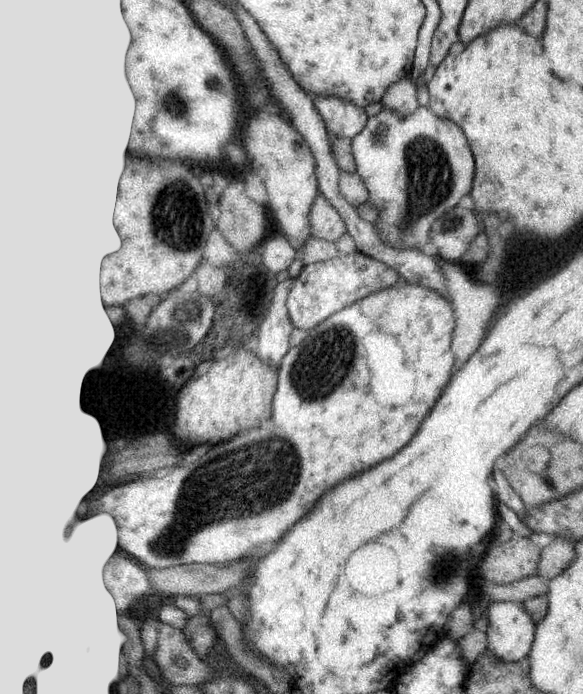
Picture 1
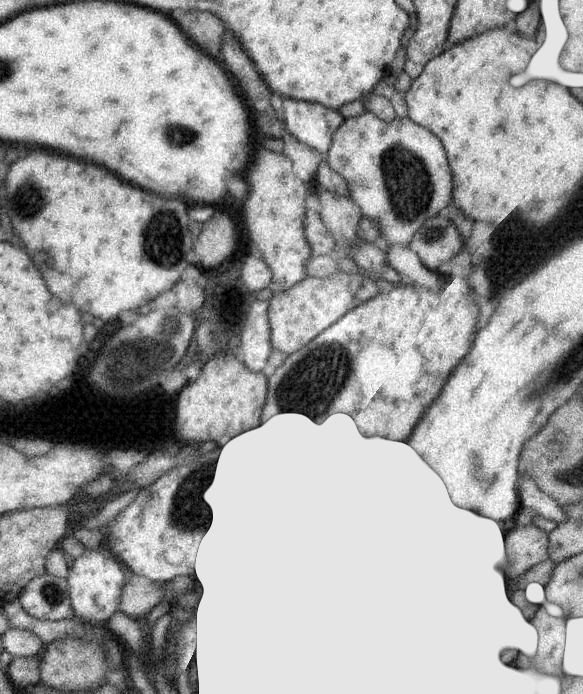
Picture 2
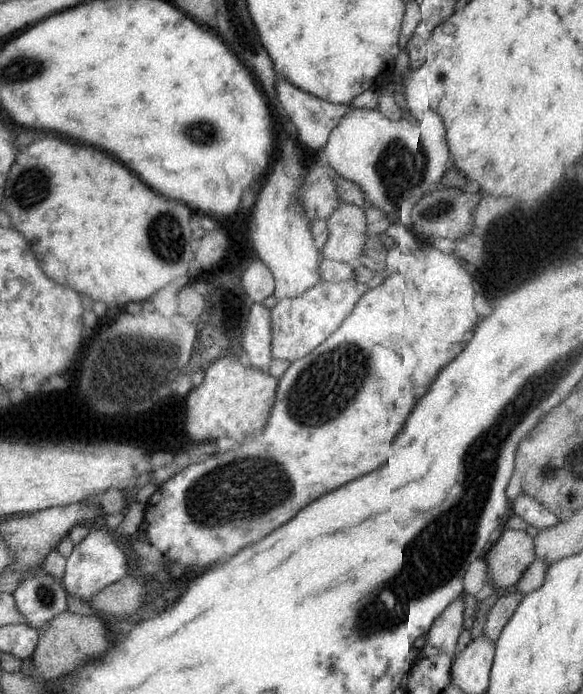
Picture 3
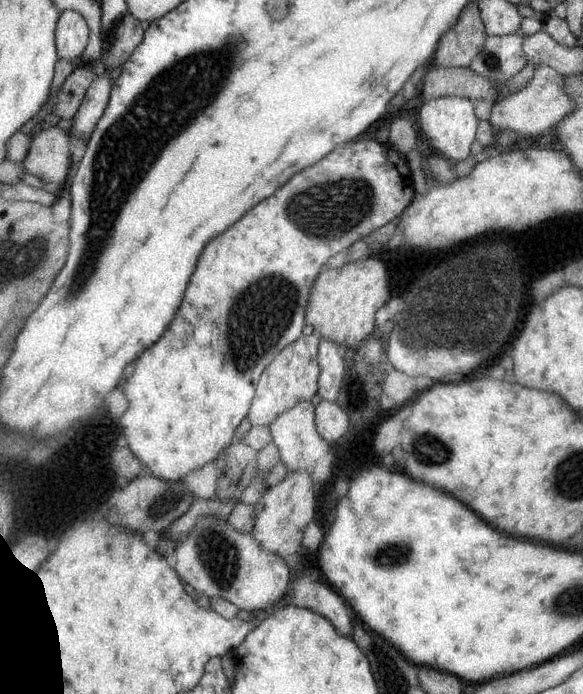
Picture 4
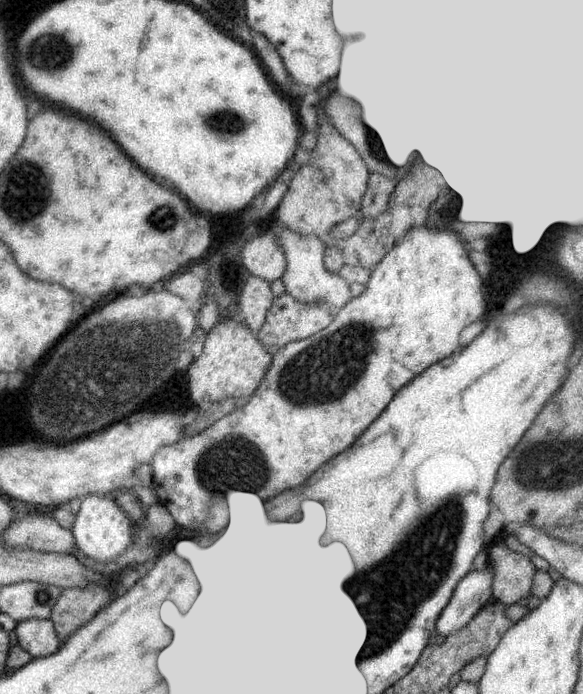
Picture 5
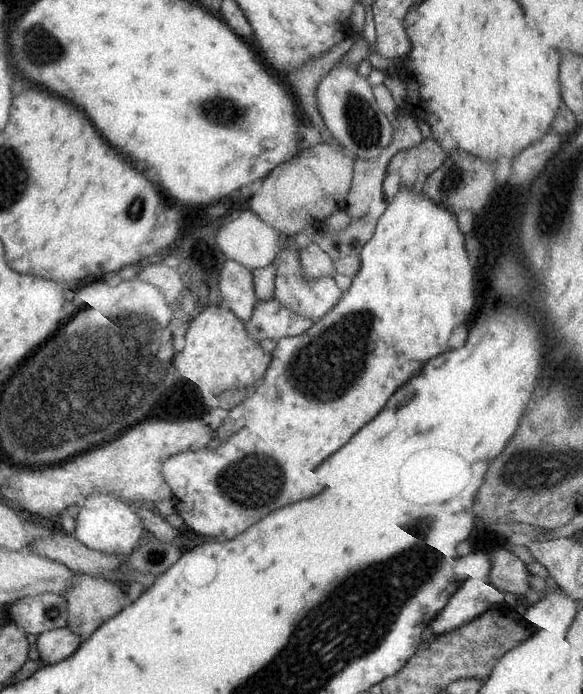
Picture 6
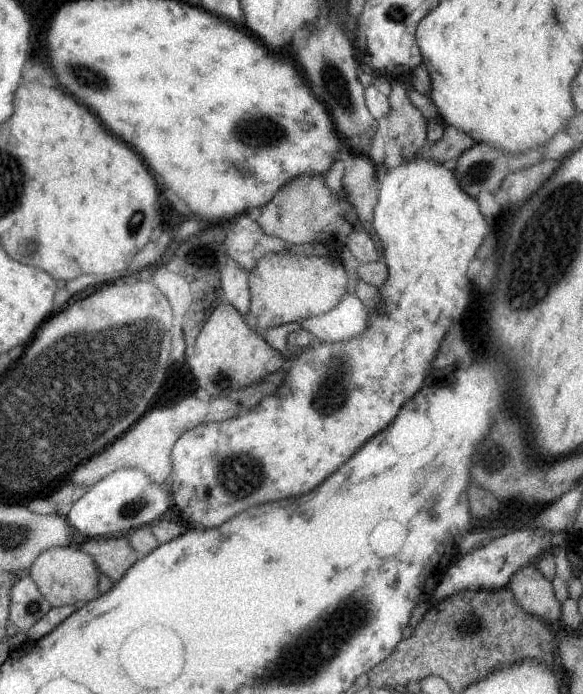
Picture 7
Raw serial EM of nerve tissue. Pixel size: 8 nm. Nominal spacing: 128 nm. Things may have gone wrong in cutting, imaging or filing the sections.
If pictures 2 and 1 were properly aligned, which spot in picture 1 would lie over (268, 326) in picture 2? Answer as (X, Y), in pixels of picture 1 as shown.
(282, 308)

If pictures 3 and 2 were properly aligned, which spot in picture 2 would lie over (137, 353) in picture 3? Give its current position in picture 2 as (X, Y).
(129, 353)

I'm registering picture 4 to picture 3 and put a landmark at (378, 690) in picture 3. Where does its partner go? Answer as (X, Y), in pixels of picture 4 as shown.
(159, 25)

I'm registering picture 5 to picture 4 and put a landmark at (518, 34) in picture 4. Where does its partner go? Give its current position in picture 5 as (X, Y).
(17, 613)

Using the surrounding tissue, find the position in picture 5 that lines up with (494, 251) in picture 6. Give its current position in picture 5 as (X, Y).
(507, 267)

